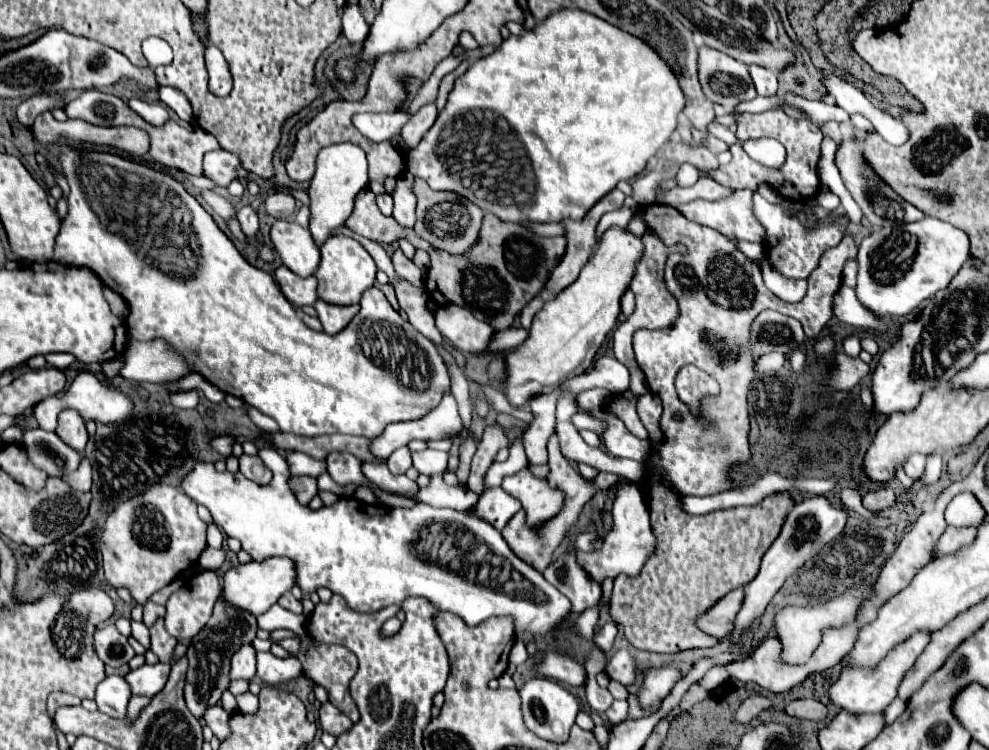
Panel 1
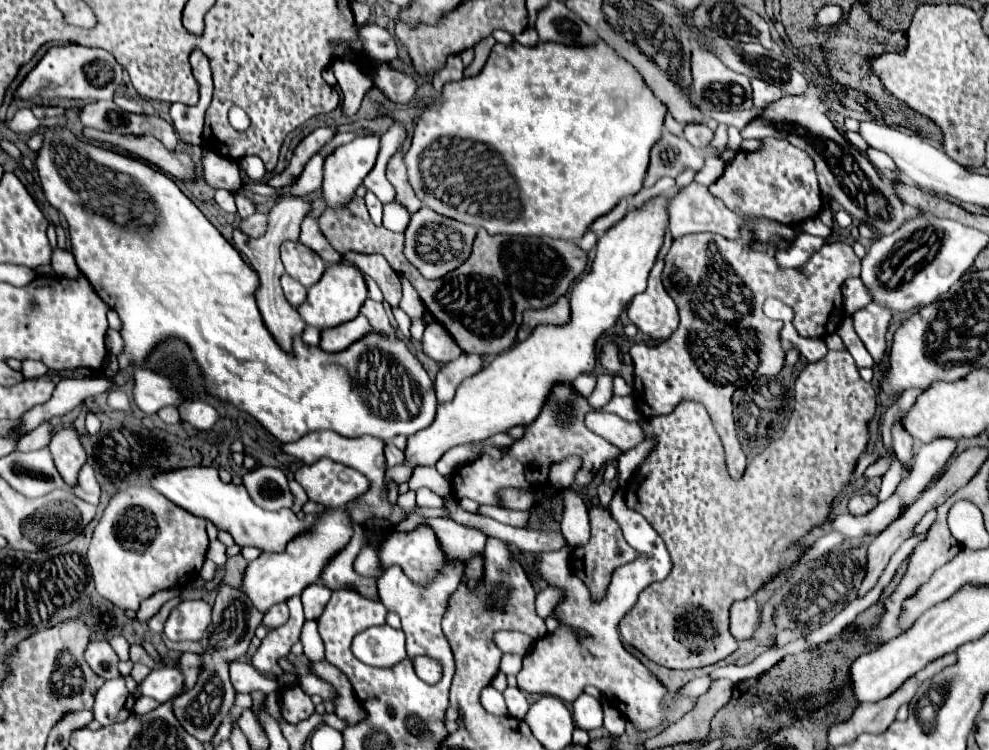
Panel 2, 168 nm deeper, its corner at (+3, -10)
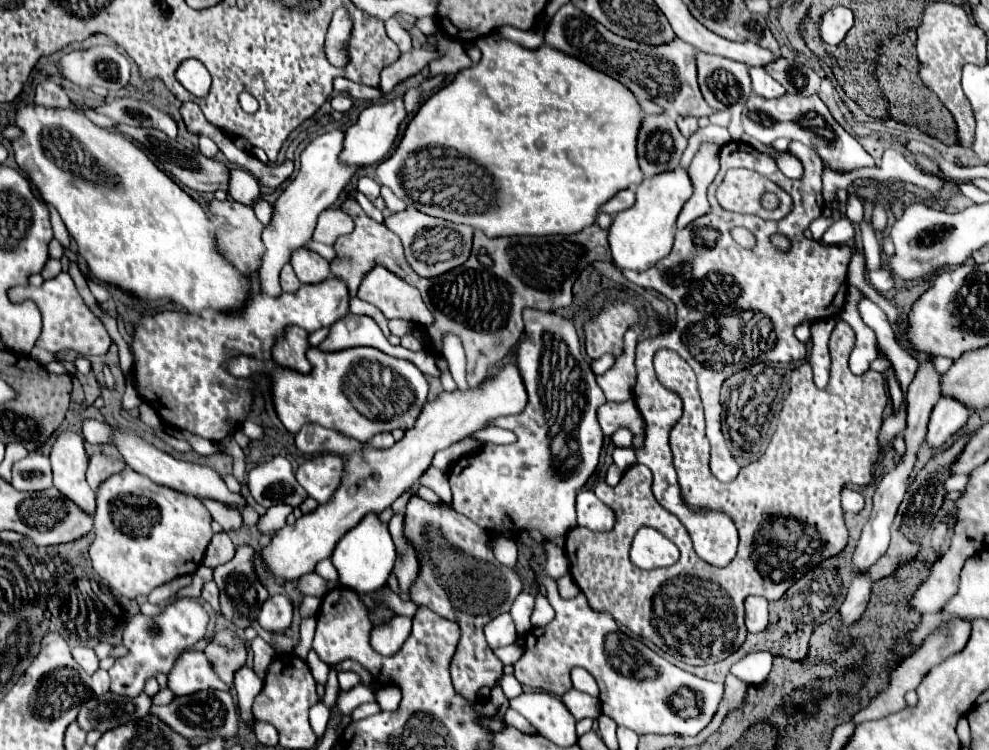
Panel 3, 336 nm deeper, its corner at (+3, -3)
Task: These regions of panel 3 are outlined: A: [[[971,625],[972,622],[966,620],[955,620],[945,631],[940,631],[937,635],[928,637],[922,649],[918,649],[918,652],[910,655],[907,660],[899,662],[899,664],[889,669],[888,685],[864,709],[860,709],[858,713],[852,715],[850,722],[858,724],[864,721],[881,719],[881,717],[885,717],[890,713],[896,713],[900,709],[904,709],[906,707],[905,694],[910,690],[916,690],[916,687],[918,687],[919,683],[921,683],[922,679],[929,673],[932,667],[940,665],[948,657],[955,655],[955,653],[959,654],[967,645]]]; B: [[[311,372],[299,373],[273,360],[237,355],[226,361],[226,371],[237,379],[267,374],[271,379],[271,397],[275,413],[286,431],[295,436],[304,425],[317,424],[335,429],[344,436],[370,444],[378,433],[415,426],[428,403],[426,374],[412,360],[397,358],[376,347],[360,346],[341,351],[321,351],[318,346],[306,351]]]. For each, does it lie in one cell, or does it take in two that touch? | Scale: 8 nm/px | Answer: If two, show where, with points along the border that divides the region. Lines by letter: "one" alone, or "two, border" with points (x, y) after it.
A: one
B: one

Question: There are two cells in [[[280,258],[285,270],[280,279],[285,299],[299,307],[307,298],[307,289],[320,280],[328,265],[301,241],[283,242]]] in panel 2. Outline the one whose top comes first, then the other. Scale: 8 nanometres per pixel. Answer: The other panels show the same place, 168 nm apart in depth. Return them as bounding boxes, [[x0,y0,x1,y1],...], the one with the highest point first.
[[280,241,328,289],[280,273,307,307]]

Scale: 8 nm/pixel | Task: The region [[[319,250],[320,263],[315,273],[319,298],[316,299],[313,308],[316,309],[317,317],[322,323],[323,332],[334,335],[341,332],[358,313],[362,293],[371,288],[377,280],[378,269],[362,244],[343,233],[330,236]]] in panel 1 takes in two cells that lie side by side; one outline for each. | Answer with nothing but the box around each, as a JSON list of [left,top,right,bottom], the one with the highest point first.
[[315,233,378,306],[313,297,359,335]]

